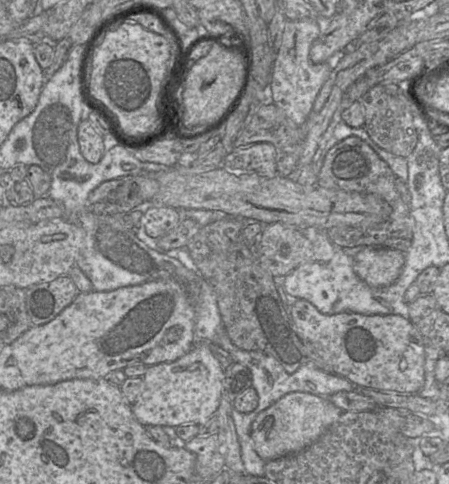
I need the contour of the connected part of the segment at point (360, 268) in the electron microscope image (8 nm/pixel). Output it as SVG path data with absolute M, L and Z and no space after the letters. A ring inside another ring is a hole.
M364 247L353 257L357 276L372 288L394 283L405 264L405 254L387 247Z

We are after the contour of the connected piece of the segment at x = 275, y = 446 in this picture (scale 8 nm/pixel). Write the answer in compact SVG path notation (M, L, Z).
M304 392L286 394L253 420L250 431L253 448L265 462L301 452L316 442L338 420L342 412L323 397Z

